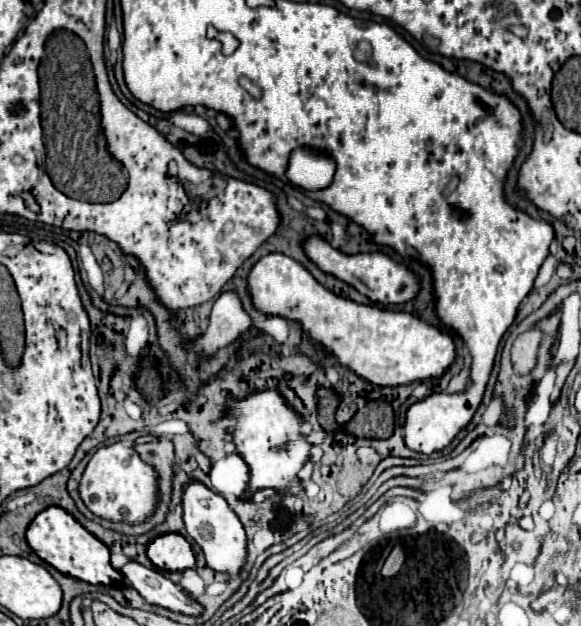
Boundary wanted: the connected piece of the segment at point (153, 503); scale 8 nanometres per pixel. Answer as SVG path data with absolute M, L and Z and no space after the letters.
M123 443L105 445L97 449L79 483L79 495L85 507L111 523L131 523L139 525L145 523L151 515L155 515L159 505L159 485L157 485L157 471L153 465L145 463L133 447Z

